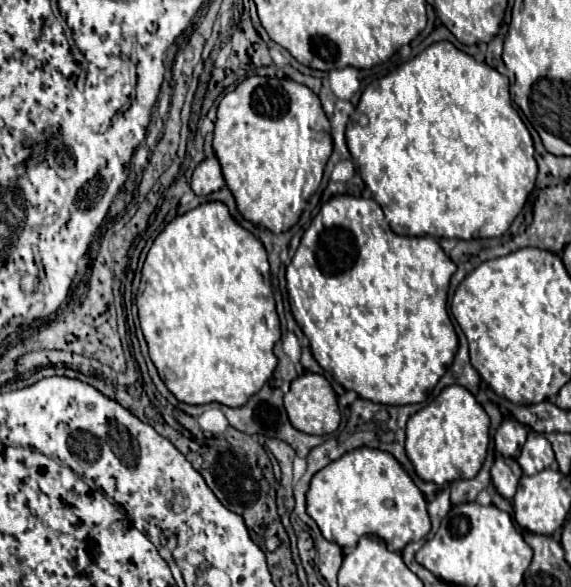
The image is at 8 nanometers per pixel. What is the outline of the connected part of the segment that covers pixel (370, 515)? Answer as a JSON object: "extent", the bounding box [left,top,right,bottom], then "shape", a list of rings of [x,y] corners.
{"extent":[307,446,431,552],"shape":[[[367,446],[343,454],[313,476],[307,492],[307,514],[317,522],[321,534],[341,548],[355,548],[361,536],[375,534],[387,540],[389,550],[399,552],[431,530],[425,496],[411,476],[393,454]]]}

